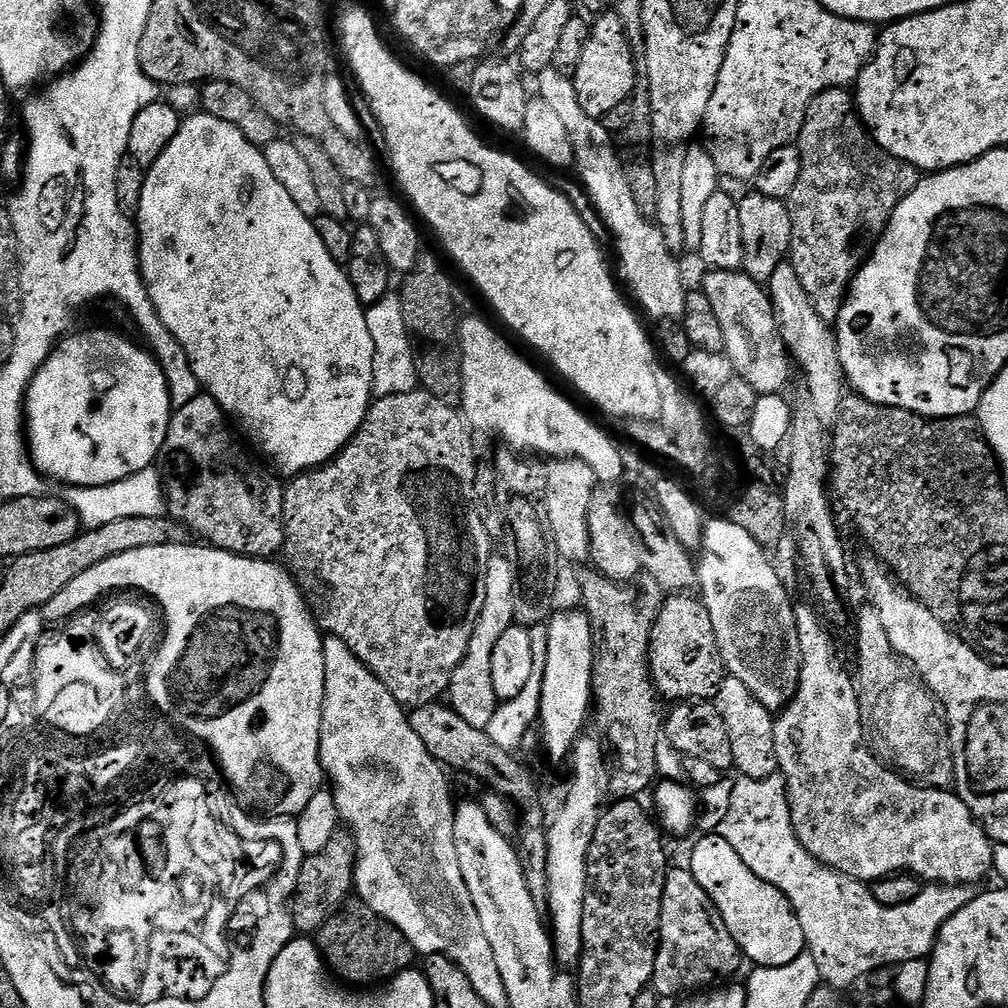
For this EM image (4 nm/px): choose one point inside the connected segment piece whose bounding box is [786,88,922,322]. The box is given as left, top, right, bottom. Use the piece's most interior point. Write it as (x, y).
(849, 188)

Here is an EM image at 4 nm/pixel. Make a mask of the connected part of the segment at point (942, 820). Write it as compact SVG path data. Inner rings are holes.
M924 786L921 792L916 792L916 864L912 864L911 875L924 882L941 884L962 884L976 886L987 872L993 871L992 853L993 841L988 839L983 826L977 824L971 810L962 802L955 791L943 792L940 788Z

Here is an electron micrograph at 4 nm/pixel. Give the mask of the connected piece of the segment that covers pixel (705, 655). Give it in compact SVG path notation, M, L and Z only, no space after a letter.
M672 594L665 599L652 627L648 664L652 668L652 681L656 683L656 691L665 701L708 702L715 697L726 675L726 669L720 657L718 642L714 638L714 622L710 622L706 606L695 595Z

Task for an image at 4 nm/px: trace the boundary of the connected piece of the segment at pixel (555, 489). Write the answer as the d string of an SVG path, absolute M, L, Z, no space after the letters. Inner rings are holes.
M556 458L547 465L548 497L546 510L550 518L550 530L560 551L561 561L580 564L592 555L590 550L590 498L594 498L598 487L596 472L586 462L575 458Z

